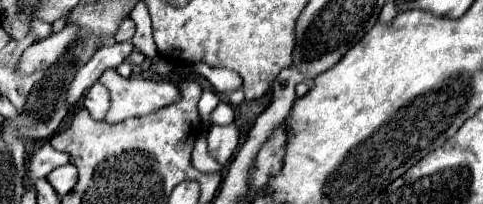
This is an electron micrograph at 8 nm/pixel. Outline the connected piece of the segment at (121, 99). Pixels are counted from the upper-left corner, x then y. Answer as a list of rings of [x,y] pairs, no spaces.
[[[106,69],[100,77],[110,89],[112,107],[106,115],[106,123],[118,123],[128,117],[148,115],[160,107],[166,107],[180,99],[180,93],[170,81],[156,81],[150,77],[120,77],[114,69]]]

